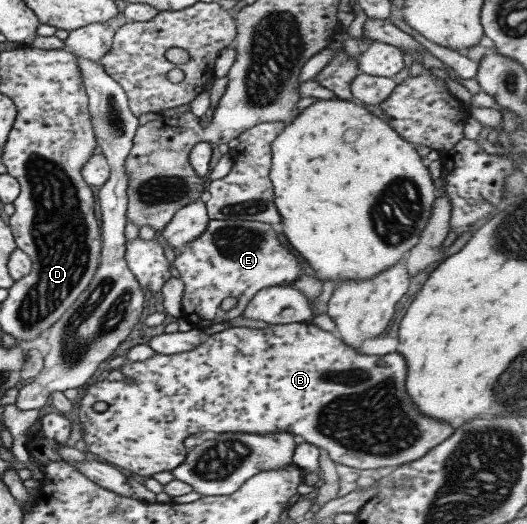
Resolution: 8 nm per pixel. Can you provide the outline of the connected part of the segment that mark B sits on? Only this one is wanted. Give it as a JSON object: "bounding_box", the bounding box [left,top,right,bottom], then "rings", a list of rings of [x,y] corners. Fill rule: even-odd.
{"bounding_box":[75,321,452,477],"rings":[[[308,321],[292,324],[270,324],[266,328],[228,328],[214,335],[206,335],[200,345],[196,345],[192,350],[180,352],[178,354],[158,354],[144,362],[126,362],[120,368],[127,380],[108,381],[102,377],[86,388],[86,394],[82,396],[80,407],[75,408],[75,415],[80,419],[80,428],[84,432],[84,442],[92,454],[106,460],[106,463],[114,465],[116,468],[124,468],[141,476],[152,477],[158,472],[172,472],[177,466],[187,458],[184,439],[188,436],[198,436],[201,432],[246,432],[268,436],[276,432],[290,432],[293,436],[302,436],[304,440],[318,448],[328,451],[330,459],[334,463],[352,466],[360,470],[373,468],[378,470],[382,466],[400,466],[404,462],[412,462],[422,458],[430,448],[438,446],[442,440],[446,440],[452,434],[450,424],[442,424],[438,420],[428,420],[420,416],[420,412],[414,408],[412,400],[408,398],[404,390],[404,378],[406,378],[406,364],[404,358],[398,353],[386,354],[385,356],[370,356],[368,354],[358,354],[357,350],[346,345],[340,337],[332,332],[322,330],[318,326]],[[105,402],[108,408],[104,411],[94,410],[94,404]]]}

